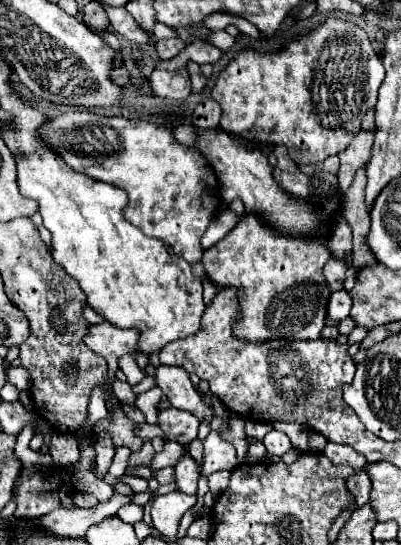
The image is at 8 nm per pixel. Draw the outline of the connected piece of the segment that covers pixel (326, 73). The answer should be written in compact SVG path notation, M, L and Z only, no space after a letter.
M328 19L304 39L292 41L288 49L278 55L256 55L254 51L248 51L244 57L236 57L218 75L212 99L222 107L220 127L226 133L238 135L250 143L282 143L288 147L288 155L294 163L310 165L320 163L330 155L338 155L350 145L354 135L360 131L362 117L376 105L382 79L384 67L380 65L380 57L376 55L368 35L352 23Z

